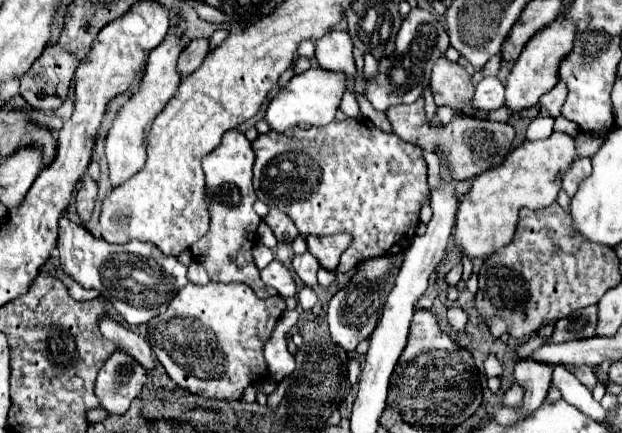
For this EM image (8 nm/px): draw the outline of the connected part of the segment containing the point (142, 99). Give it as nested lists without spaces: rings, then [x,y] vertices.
[[[176,20],[170,26],[168,36],[162,40],[162,44],[158,44],[148,58],[146,64],[146,72],[144,78],[140,82],[138,92],[122,106],[122,110],[118,112],[108,138],[106,138],[106,158],[108,158],[108,166],[110,166],[110,180],[112,186],[120,186],[122,180],[132,178],[146,162],[146,136],[148,130],[154,122],[154,118],[158,116],[158,112],[166,106],[166,102],[174,96],[182,76],[178,72],[178,56],[182,54],[184,46],[182,46],[182,36],[178,36],[178,24]]]

